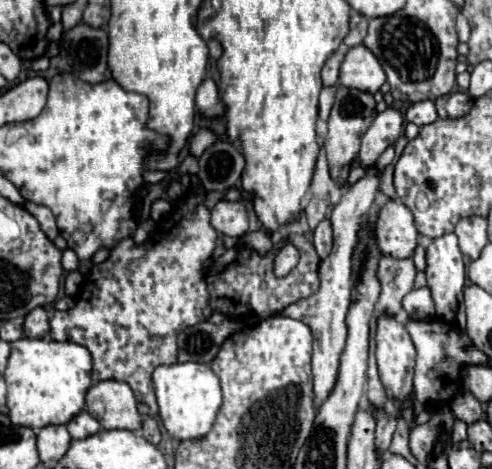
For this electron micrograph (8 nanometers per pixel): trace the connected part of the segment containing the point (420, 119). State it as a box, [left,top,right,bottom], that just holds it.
[405,100,437,126]

